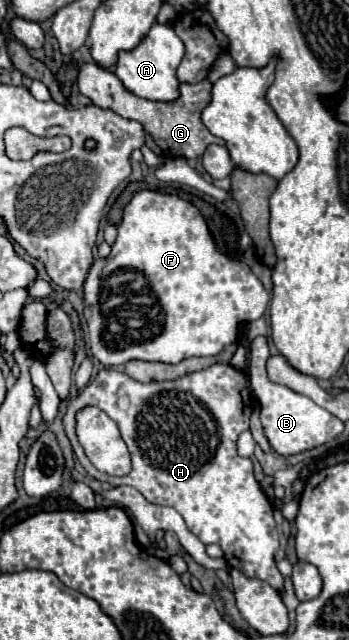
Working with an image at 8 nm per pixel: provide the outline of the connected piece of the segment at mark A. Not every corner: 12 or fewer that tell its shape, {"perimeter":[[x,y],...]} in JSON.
{"perimeter":[[154,24],[116,76],[126,90],[156,102],[180,96],[184,42]]}

